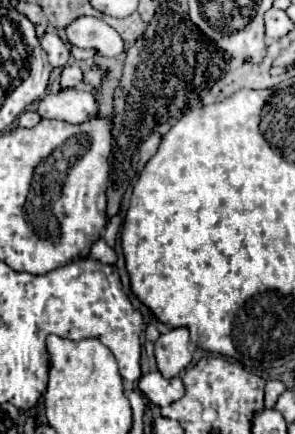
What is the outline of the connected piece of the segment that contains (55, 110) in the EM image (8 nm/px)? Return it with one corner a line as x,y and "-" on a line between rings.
60,89
58,93
48,93
38,105
40,117
66,123
84,123
96,113
98,103
94,95
84,89

